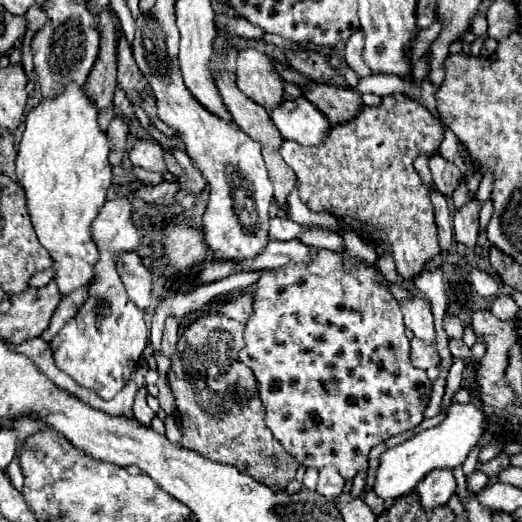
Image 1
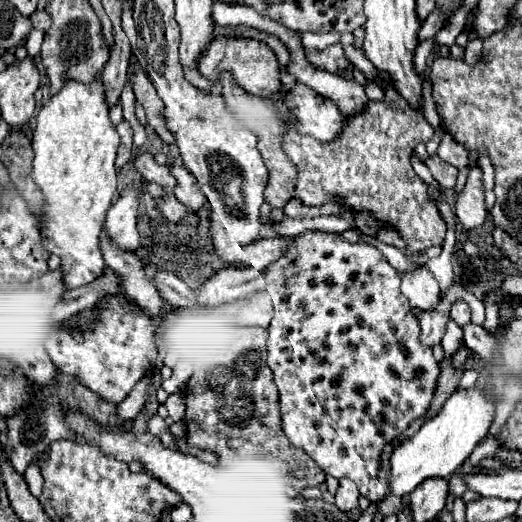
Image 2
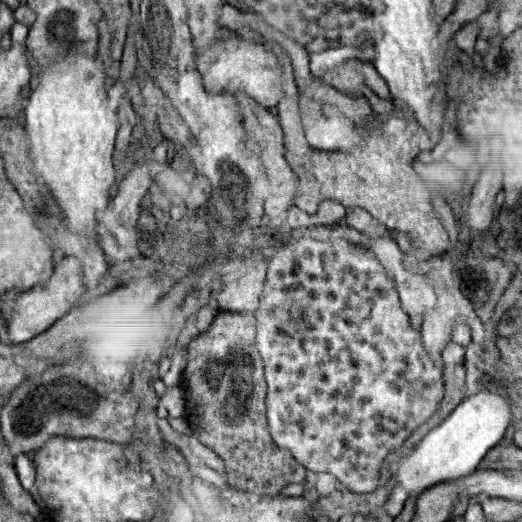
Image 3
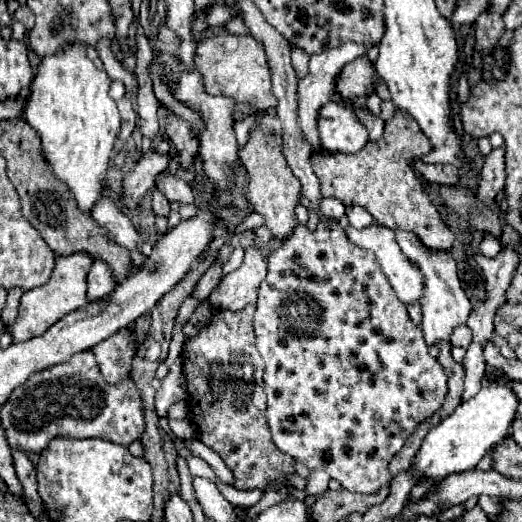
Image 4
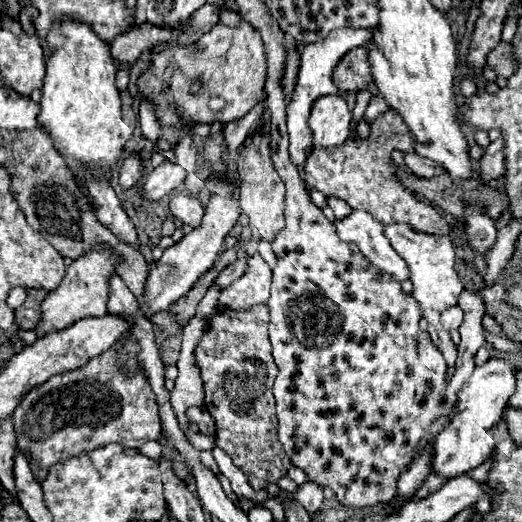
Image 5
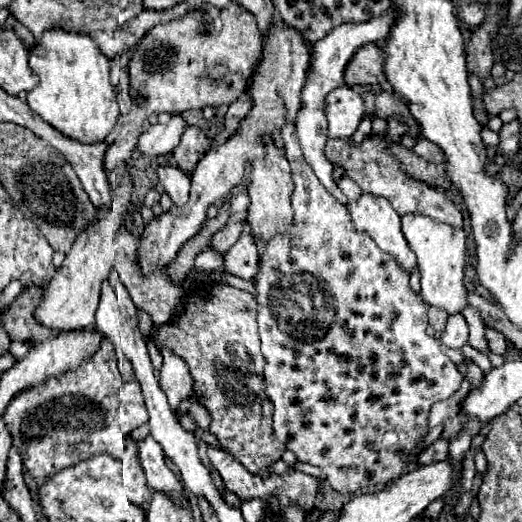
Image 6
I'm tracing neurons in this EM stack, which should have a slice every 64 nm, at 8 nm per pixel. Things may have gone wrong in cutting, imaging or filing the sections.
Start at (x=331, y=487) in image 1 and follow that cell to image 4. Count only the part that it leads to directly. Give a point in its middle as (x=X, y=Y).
(x=315, y=485)

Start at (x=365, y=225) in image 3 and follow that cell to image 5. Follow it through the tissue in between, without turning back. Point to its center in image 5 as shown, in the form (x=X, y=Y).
(x=341, y=209)

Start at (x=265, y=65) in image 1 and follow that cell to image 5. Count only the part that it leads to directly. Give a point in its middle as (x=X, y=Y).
(x=233, y=62)

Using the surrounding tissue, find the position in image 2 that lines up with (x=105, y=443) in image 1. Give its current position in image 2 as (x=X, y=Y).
(x=111, y=447)

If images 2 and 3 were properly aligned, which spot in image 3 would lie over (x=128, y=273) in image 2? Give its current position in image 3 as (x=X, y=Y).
(x=128, y=267)

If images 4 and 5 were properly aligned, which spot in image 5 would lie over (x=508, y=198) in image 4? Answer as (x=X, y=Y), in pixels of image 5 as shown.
(x=502, y=191)

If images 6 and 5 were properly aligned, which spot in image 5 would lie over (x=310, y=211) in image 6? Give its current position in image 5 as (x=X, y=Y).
(x=300, y=225)

